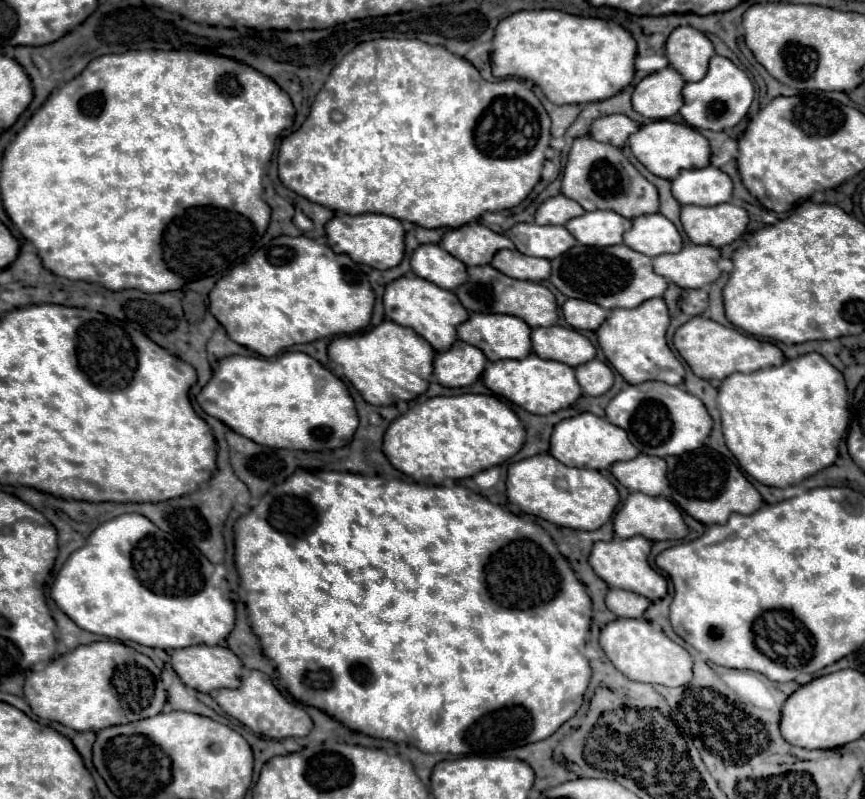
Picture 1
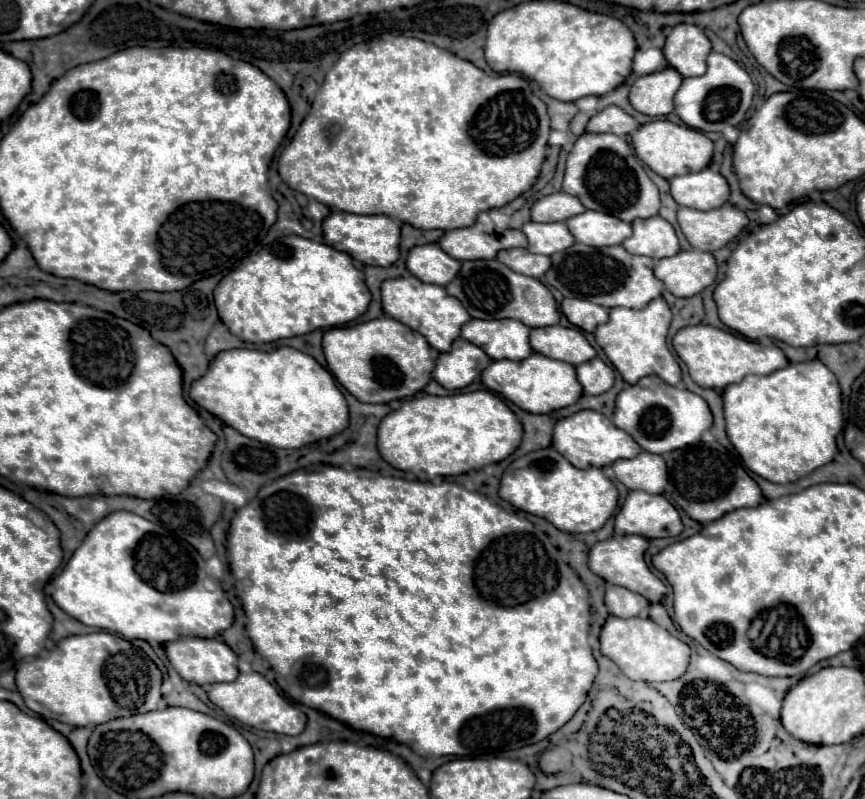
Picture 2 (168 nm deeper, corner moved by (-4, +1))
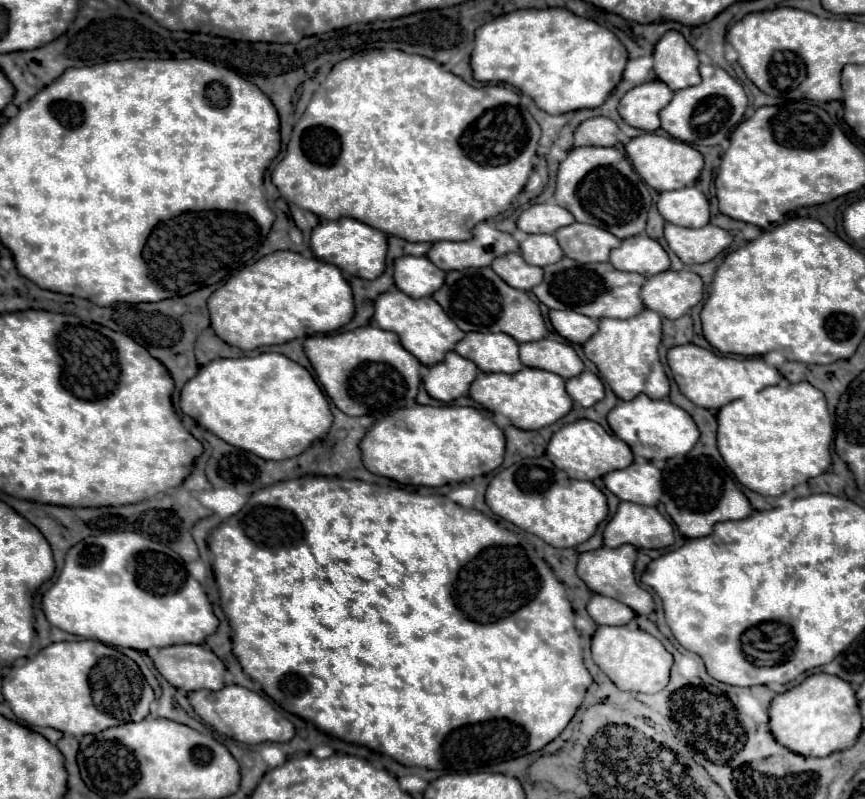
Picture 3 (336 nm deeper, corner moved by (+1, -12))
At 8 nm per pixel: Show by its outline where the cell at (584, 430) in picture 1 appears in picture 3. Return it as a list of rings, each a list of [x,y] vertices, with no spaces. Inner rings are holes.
[[[575,420],[559,428],[551,436],[545,456],[569,478],[577,478],[577,480],[595,480],[605,476],[607,472],[627,468],[633,462],[631,448],[593,420]]]

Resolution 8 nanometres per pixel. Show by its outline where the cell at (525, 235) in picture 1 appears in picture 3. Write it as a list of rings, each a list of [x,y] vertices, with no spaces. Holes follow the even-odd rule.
[[[527,234],[521,240],[521,256],[527,264],[543,268],[553,260],[561,260],[563,252],[553,234]]]

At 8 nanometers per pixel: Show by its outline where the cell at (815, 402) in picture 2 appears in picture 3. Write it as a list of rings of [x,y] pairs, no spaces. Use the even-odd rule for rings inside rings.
[[[809,382],[783,386],[777,384],[761,390],[757,398],[733,400],[717,412],[717,422],[717,444],[727,468],[740,484],[753,492],[759,492],[761,496],[781,496],[793,486],[823,474],[831,464],[829,446],[833,442],[833,422],[823,392]]]

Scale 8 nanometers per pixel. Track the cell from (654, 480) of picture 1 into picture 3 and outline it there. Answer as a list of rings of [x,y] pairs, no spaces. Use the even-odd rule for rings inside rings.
[[[633,462],[623,470],[609,472],[603,482],[619,500],[657,506],[661,498],[661,470],[651,462]]]

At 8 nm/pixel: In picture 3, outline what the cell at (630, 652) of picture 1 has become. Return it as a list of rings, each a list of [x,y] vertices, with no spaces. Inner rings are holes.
[[[597,626],[591,640],[591,656],[619,690],[645,694],[665,688],[673,664],[673,656],[665,650],[665,646],[649,632],[643,632],[635,626]]]

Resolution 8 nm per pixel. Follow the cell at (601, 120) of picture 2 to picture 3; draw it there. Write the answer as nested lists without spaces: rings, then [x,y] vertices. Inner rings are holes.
[[[589,118],[575,130],[573,146],[615,146],[619,126],[611,118]]]

